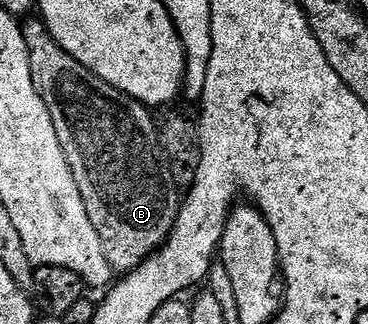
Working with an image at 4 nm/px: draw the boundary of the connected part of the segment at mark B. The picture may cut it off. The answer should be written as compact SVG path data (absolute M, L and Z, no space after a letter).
M28 18L22 29L25 49L29 49L29 73L33 73L33 85L41 101L45 101L45 109L49 109L53 129L57 129L57 141L61 141L65 161L73 173L73 181L77 181L81 201L85 201L85 213L89 213L89 221L93 221L93 229L97 229L97 237L101 237L112 272L131 271L167 242L179 215L181 199L175 196L176 188L167 174L165 160L159 150L156 120L151 120L152 112L142 103L101 81L101 77L69 57L69 53L57 45L42 18Z

